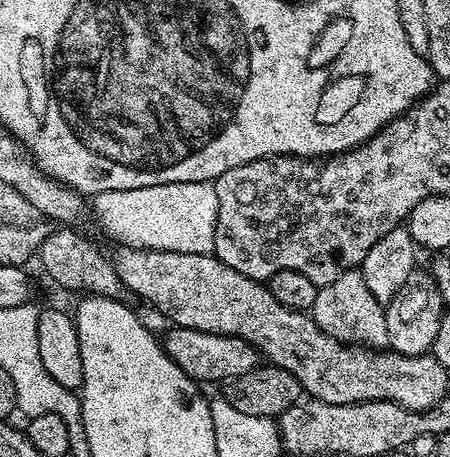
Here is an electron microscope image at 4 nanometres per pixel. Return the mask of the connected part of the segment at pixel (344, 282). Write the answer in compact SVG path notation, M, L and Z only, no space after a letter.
M344 272L340 275L340 279L321 286L316 295L312 316L315 323L329 337L347 346L386 347L390 345L383 302L375 299L372 291L368 291L368 283L364 283L361 272Z

